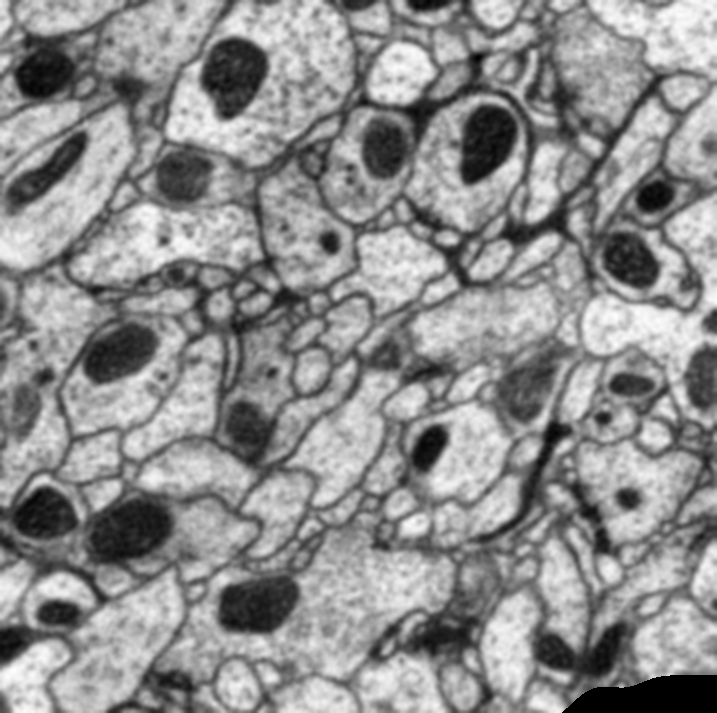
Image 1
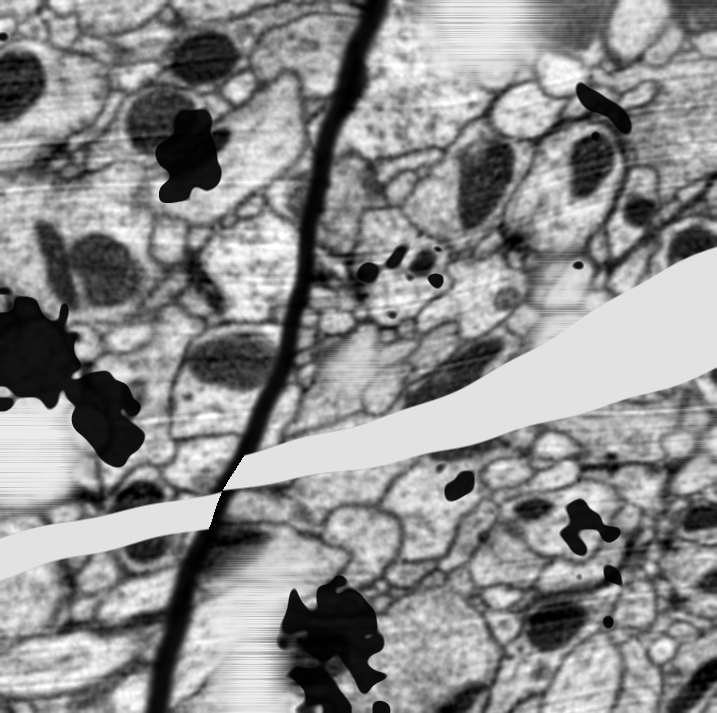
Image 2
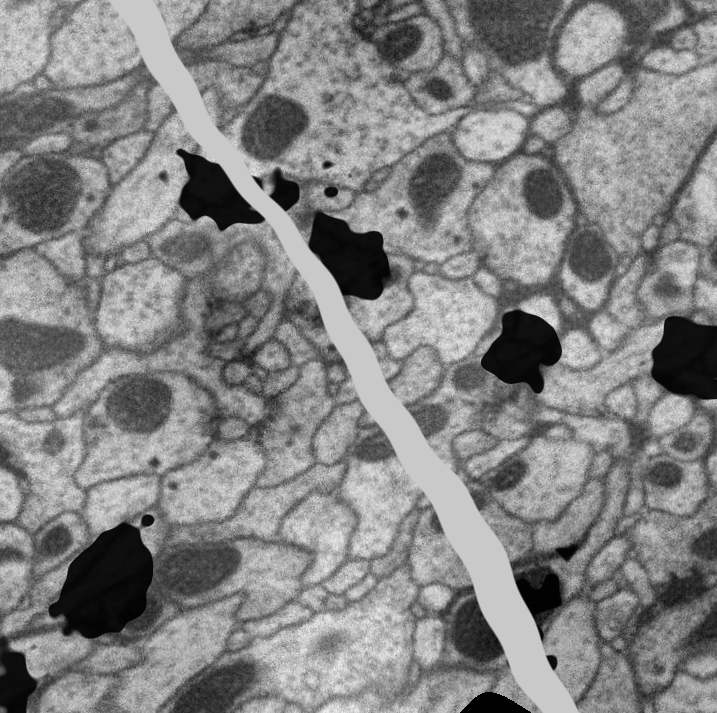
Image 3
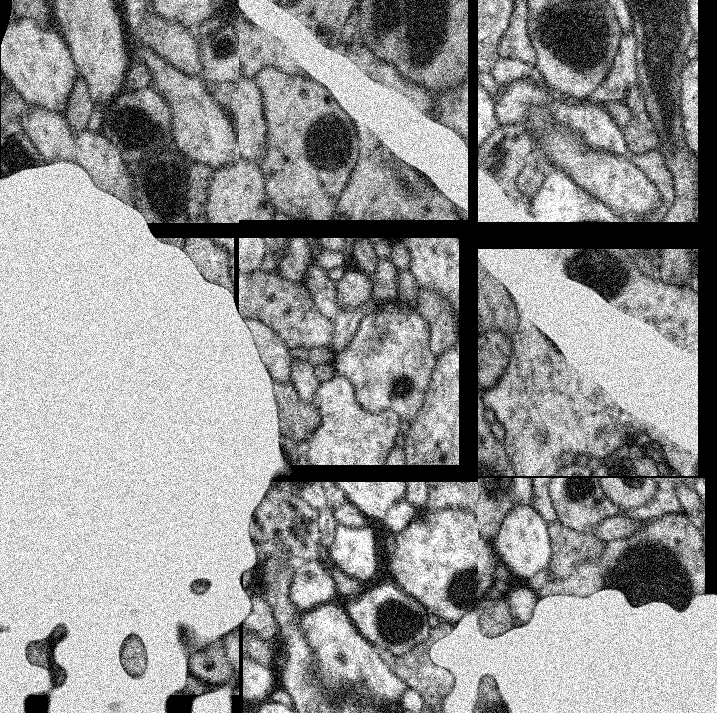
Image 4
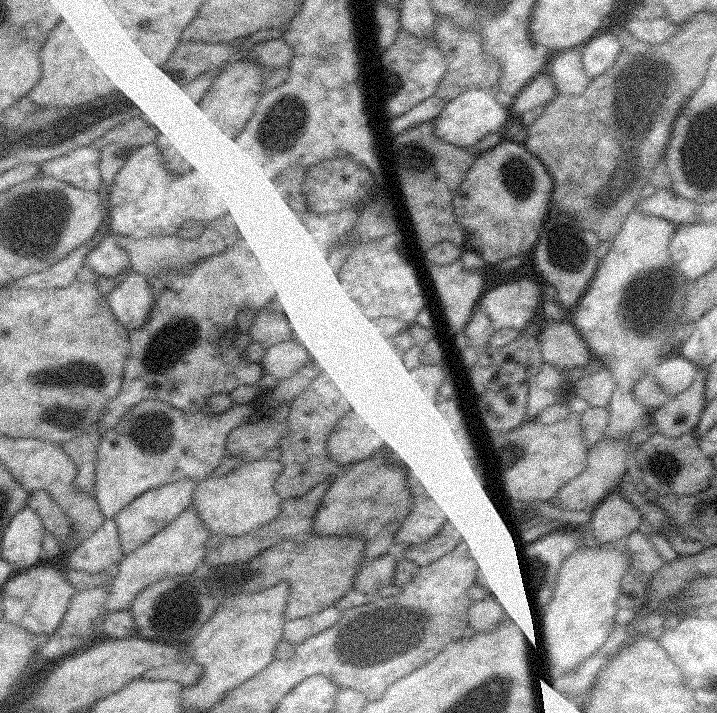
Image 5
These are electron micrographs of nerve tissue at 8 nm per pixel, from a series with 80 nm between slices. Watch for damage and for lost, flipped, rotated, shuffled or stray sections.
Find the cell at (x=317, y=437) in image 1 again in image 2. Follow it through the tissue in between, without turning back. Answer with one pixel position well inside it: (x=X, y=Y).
(x=481, y=369)

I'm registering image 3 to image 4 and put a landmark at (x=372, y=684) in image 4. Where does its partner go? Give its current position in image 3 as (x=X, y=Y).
(x=654, y=280)

